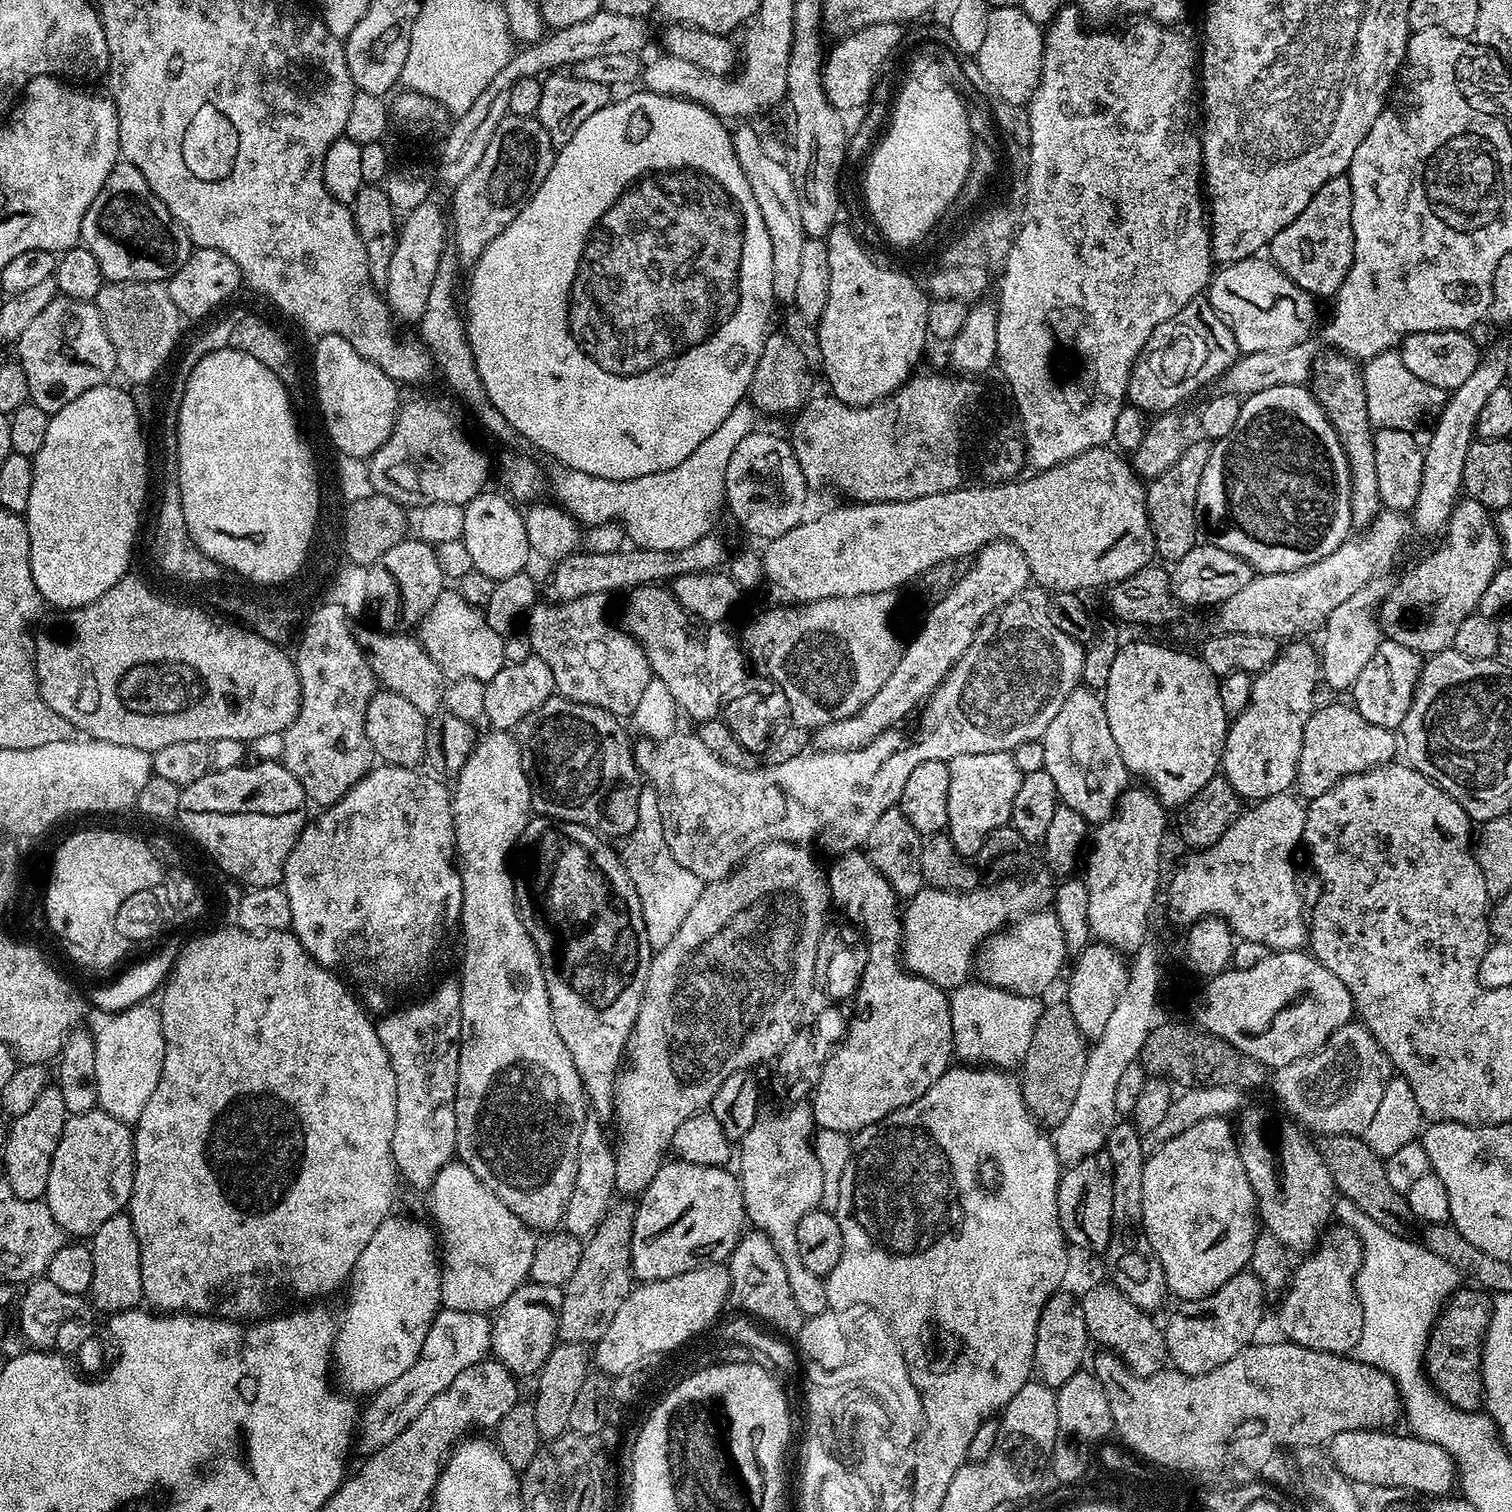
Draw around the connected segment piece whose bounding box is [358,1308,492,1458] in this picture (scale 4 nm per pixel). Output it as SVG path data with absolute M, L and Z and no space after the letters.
M444 1308L436 1313L434 1322L426 1334L426 1342L422 1342L420 1357L406 1370L406 1374L394 1378L390 1386L375 1393L363 1405L362 1419L358 1424L358 1448L361 1457L373 1456L378 1450L390 1446L422 1410L426 1410L426 1402L435 1398L466 1370L466 1366L474 1366L479 1360L489 1355L492 1347L492 1320L482 1312L463 1312Z

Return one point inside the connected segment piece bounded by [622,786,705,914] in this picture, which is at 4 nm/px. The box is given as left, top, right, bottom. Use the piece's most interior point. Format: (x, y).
(661, 886)

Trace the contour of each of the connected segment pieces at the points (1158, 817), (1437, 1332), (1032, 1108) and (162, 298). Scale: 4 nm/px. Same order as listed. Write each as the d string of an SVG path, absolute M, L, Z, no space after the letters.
M1129 786L1124 789L1124 793L1121 794L1119 800L1116 801L1116 811L1113 812L1112 817L1104 821L1103 824L1095 829L1094 835L1090 840L1090 848L1092 844L1092 853L1088 856L1088 873L1083 873L1082 876L1084 885L1088 888L1088 927L1091 935L1095 937L1099 943L1109 944L1109 946L1115 948L1116 951L1121 954L1136 953L1149 939L1148 919L1152 916L1152 903L1156 900L1156 887L1160 884L1160 847L1164 844L1164 831L1166 831L1167 828L1170 828L1170 816L1168 820L1167 814L1169 815L1165 805L1160 803L1160 799L1156 797L1155 792L1153 792L1151 788L1147 786L1141 786L1141 788Z
M1461 1286L1452 1293L1444 1311L1428 1335L1424 1366L1432 1385L1463 1412L1478 1412L1485 1407L1484 1339L1492 1321L1493 1297L1476 1286Z
M1067 1003L1052 1004L1041 1011L1034 1026L1034 1038L1030 1038L1030 1050L1018 1068L1020 1093L1028 1107L1028 1115L1045 1129L1054 1130L1070 1114L1074 1098L1078 1098L1078 1086L1082 1083L1082 1070L1086 1070L1089 1045L1078 1030L1074 1014Z
M158 280L146 282L105 282L98 290L94 301L104 323L106 334L110 338L110 346L114 346L114 358L119 375L124 375L132 384L144 384L152 380L164 368L164 363L172 356L176 343L180 340L180 323L182 317L178 306L170 299L167 283Z

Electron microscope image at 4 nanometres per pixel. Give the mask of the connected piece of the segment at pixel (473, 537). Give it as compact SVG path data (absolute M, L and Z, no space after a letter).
M492 491L479 492L470 503L463 505L465 528L462 539L466 550L470 550L473 569L498 581L525 571L529 567L530 549L521 509L516 509L519 507L507 495Z

